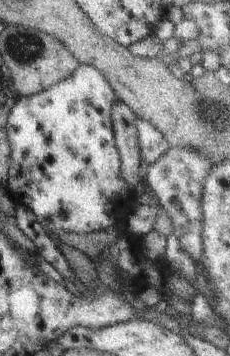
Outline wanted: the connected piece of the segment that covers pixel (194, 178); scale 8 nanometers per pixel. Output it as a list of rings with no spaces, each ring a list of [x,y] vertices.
[[[169,148],[155,163],[149,164],[146,186],[154,193],[158,204],[171,218],[170,230],[179,240],[181,250],[187,252],[195,263],[202,254],[202,213],[200,199],[202,196],[202,180],[209,175],[213,164],[202,156],[198,150]]]

